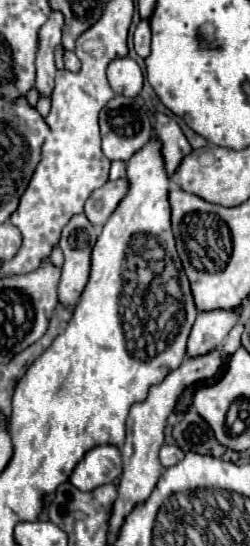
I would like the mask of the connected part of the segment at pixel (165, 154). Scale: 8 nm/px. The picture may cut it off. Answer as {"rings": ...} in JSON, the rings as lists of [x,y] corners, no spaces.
{"rings":[[[164,113],[156,115],[154,131],[156,131],[156,137],[162,145],[162,159],[164,159],[166,173],[172,175],[176,171],[176,167],[180,165],[182,157],[186,157],[192,151],[192,147],[190,147],[188,139],[184,137],[180,125]]]}

